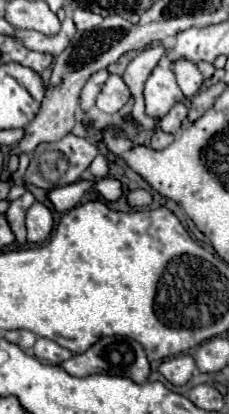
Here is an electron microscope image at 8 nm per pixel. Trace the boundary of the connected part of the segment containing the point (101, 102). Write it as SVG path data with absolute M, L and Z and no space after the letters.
M110 75L108 81L102 85L102 91L96 99L96 107L108 115L118 113L128 101L132 99L130 87L122 79L122 75Z

